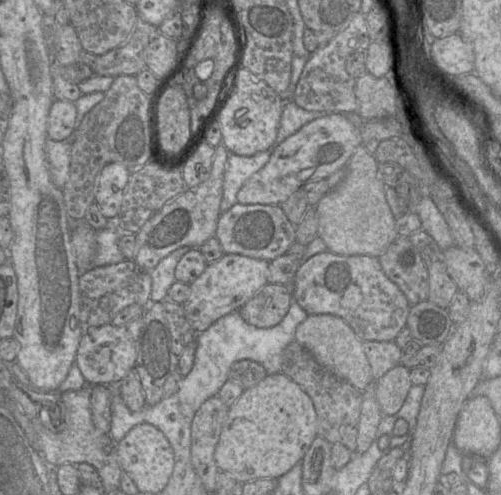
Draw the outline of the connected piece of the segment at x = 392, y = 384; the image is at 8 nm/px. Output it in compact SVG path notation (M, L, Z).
M398 364L375 381L375 398L383 415L391 416L401 409L413 385L410 370Z

